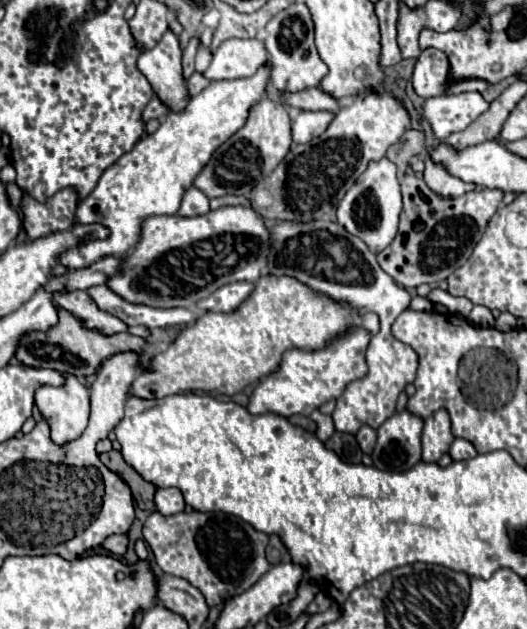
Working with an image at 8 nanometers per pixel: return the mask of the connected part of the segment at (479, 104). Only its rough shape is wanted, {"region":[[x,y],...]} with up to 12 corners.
{"region":[[477,91],[425,99],[435,137],[463,131],[487,109]]}

